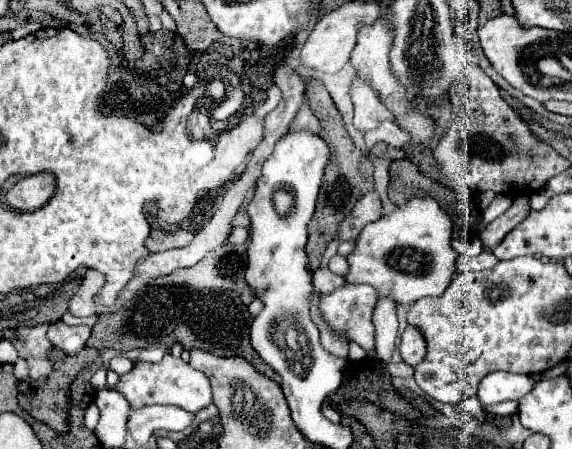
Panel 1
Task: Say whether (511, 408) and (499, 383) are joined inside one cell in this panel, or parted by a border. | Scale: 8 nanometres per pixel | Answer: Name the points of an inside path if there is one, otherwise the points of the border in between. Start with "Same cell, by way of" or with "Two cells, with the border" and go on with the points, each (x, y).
Two cells, with the border (485, 408), (487, 406), (497, 405), (509, 400), (520, 400)

